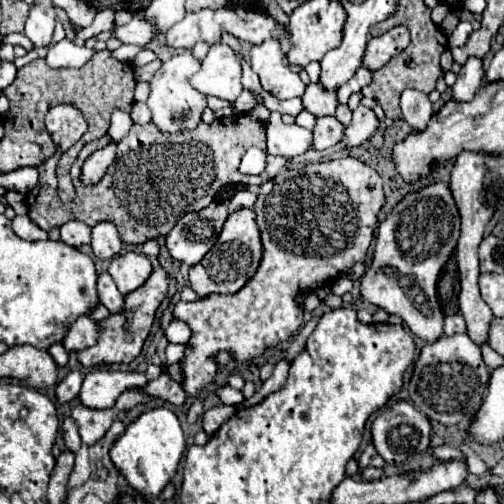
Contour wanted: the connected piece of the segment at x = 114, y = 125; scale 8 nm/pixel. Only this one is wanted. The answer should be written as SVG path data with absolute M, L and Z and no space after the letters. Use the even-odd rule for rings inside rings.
M114 110L112 118L110 118L110 128L106 132L110 136L110 144L118 144L128 134L128 130L130 130L132 124L134 122L132 122L130 114L126 114L122 110Z

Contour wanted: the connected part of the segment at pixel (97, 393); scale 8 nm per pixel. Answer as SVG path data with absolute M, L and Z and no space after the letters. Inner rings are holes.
M92 370L86 374L82 382L82 390L78 394L80 404L86 408L112 408L118 396L132 386L146 386L148 380L138 372L108 372L108 370Z

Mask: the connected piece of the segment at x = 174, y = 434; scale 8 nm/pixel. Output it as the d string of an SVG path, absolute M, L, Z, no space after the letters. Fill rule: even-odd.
M154 408L150 412L144 412L124 430L124 434L114 442L110 458L138 494L146 498L158 498L164 486L174 478L184 448L186 442L176 414L168 408Z

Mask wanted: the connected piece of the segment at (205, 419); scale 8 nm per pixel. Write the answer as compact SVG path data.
M220 406L220 408L210 408L208 412L204 412L202 416L202 426L204 426L204 432L208 436L212 436L230 416L236 414L236 408L234 406Z

